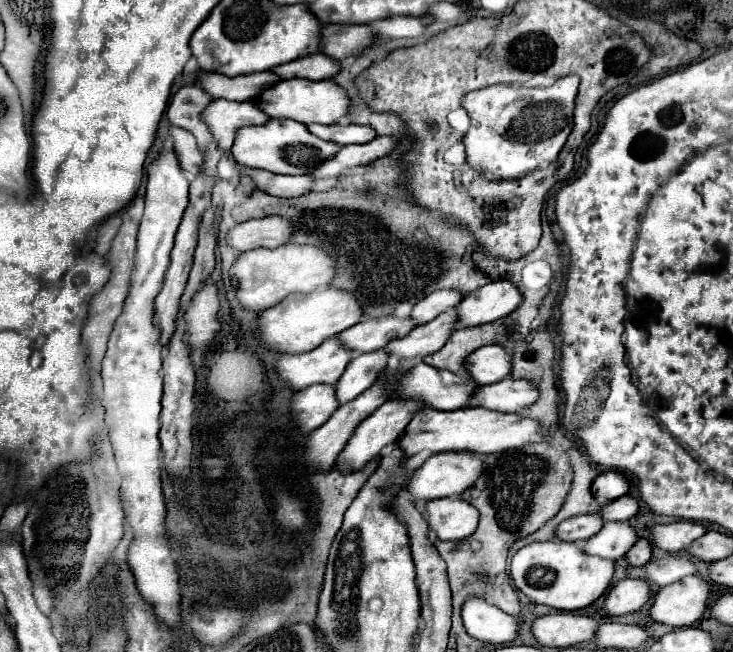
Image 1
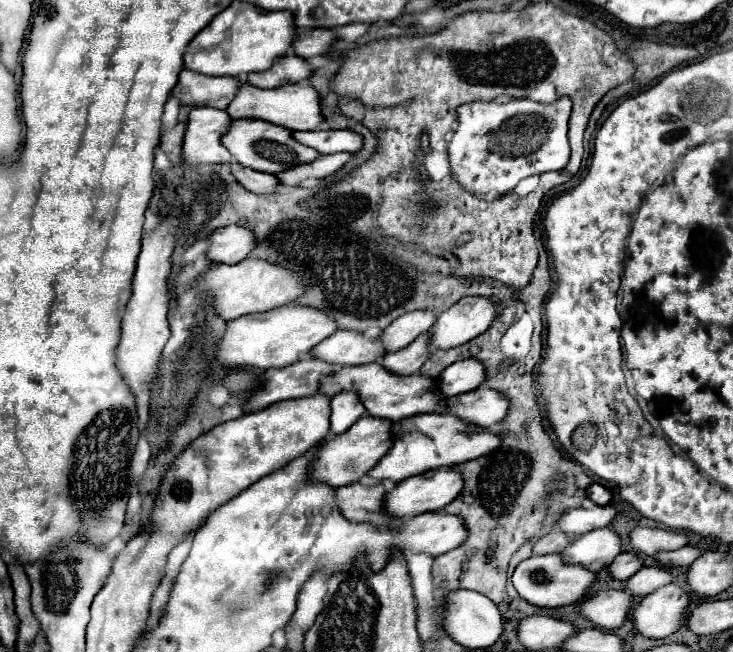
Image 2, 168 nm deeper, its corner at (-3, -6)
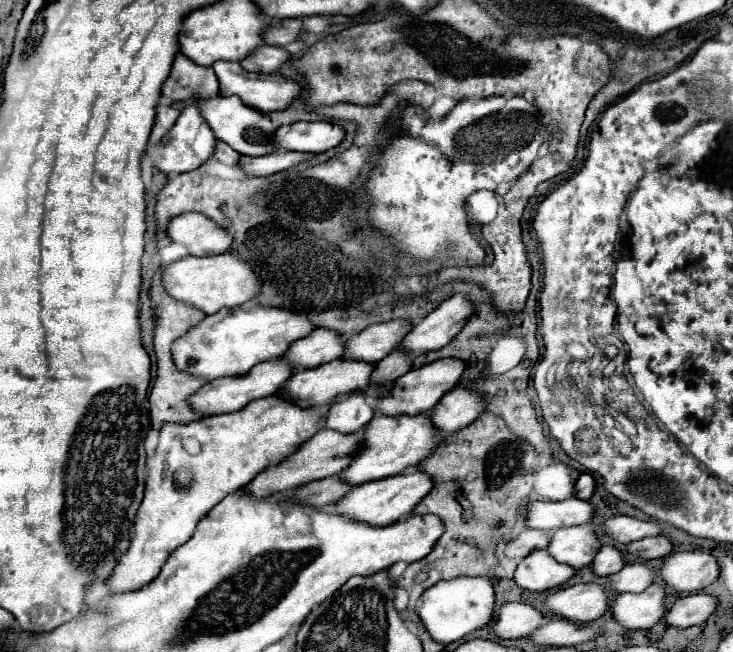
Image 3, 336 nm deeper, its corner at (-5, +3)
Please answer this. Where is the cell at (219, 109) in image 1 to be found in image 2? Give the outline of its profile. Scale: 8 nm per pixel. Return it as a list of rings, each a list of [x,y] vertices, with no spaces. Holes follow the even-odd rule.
[[[193,108],[189,112],[187,130],[183,138],[183,164],[189,168],[215,166],[231,162],[229,150],[221,144],[221,136],[229,128],[231,118],[225,110]]]

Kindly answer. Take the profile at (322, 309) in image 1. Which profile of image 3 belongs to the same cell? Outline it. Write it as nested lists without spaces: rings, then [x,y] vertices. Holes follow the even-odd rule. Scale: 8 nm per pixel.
[[[253,305],[251,309],[223,309],[211,317],[205,317],[199,327],[187,331],[187,335],[179,337],[171,351],[175,365],[205,381],[213,381],[227,375],[245,375],[255,363],[267,359],[281,359],[293,341],[307,337],[315,331],[317,325],[309,321],[305,315],[279,309],[279,307],[263,307]]]

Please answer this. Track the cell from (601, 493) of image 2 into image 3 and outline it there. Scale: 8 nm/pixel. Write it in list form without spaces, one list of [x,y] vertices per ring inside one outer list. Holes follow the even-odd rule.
[[[583,473],[579,479],[577,479],[577,483],[575,483],[575,497],[579,497],[579,499],[591,499],[593,497],[593,493],[595,493],[595,479],[593,479],[593,475],[589,475],[589,473]]]

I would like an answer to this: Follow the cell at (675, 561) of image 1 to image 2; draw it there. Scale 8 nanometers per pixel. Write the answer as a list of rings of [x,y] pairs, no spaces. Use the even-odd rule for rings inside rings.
[[[645,566],[625,582],[623,590],[631,596],[647,596],[669,582],[673,582],[671,572],[661,566]]]

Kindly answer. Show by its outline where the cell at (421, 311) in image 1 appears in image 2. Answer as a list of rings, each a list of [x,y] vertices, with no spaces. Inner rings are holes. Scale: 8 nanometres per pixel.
[[[409,312],[397,320],[393,320],[393,324],[389,324],[389,328],[385,328],[381,332],[381,340],[385,346],[385,352],[391,350],[399,350],[401,346],[411,344],[419,334],[425,334],[433,324],[435,324],[437,316],[433,312]]]

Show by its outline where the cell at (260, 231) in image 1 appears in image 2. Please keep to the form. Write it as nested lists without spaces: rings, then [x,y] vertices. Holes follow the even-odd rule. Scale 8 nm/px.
[[[243,226],[217,228],[207,236],[207,240],[207,258],[213,264],[237,264],[245,260],[255,246],[253,232]]]

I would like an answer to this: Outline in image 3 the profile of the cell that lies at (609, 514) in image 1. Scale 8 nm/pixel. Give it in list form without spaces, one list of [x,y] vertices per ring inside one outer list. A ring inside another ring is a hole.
[[[571,497],[565,501],[535,501],[535,503],[529,503],[527,525],[531,529],[557,531],[561,527],[589,523],[593,515],[595,515],[593,503],[577,497]]]

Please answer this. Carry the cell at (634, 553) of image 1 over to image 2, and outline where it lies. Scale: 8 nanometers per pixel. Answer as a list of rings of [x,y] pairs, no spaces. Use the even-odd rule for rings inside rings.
[[[623,552],[617,556],[617,560],[613,560],[613,564],[609,566],[609,574],[615,580],[629,580],[639,568],[641,568],[641,560],[633,554],[633,552]]]

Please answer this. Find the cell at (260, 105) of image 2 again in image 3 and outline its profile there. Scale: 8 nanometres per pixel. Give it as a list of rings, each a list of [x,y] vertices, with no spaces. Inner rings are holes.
[[[219,61],[213,63],[213,69],[217,73],[219,85],[221,85],[221,95],[223,97],[231,97],[237,95],[241,97],[241,101],[257,111],[263,113],[273,113],[273,111],[285,111],[293,105],[293,101],[299,97],[301,93],[301,85],[289,77],[283,77],[279,73],[275,75],[259,75],[259,73],[249,73],[245,71],[239,63],[235,61]]]

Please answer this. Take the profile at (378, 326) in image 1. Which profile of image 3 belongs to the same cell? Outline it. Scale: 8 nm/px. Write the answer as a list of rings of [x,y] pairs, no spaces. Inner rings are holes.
[[[319,327],[311,335],[295,341],[289,347],[285,359],[291,361],[295,367],[317,367],[343,355],[345,343],[341,339],[341,333],[335,329]]]

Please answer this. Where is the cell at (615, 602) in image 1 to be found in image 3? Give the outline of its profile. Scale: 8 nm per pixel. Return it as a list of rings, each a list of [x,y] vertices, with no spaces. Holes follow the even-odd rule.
[[[587,583],[559,589],[545,599],[545,605],[551,613],[561,615],[569,621],[589,623],[605,615],[609,609],[609,597],[603,591],[603,585]]]

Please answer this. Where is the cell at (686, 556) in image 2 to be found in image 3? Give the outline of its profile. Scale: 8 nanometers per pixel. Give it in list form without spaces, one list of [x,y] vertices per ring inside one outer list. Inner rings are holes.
[[[663,535],[647,537],[647,539],[639,539],[635,543],[629,543],[627,549],[641,559],[659,559],[659,557],[667,557],[673,553],[673,541]]]

